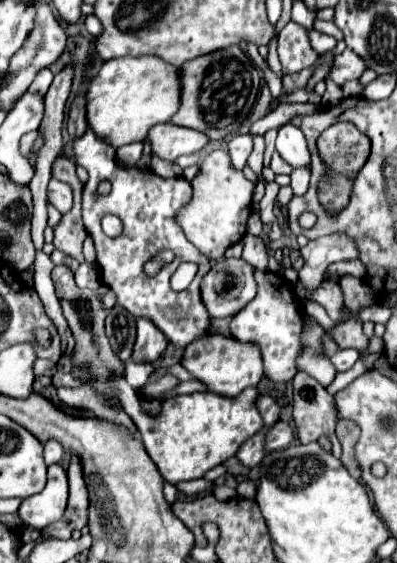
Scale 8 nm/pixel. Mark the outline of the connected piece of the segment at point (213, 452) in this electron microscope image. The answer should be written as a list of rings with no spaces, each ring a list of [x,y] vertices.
[[[124,380],[116,382],[116,390],[124,404],[124,412],[132,418],[142,436],[148,456],[160,470],[162,478],[172,486],[202,478],[208,470],[232,458],[238,452],[240,444],[264,426],[262,416],[254,406],[258,398],[256,388],[248,388],[234,398],[214,392],[174,396],[170,400],[162,400],[158,414],[146,414],[142,402],[138,400],[138,394]]]

